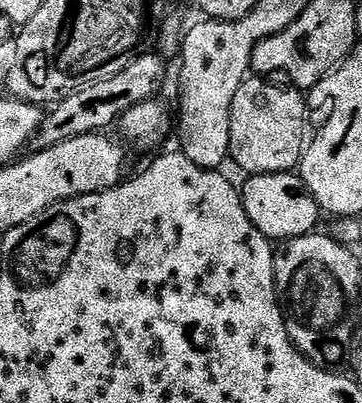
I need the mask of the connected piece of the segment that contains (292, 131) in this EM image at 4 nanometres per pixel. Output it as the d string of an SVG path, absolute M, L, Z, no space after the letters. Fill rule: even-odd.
M250 76L243 82L240 92L236 92L236 100L230 109L230 158L235 162L240 169L246 170L247 175L251 174L284 174L287 172L294 172L299 169L304 153L304 147L308 142L308 134L306 138L306 102L303 91L295 88L293 85L285 84L286 86L277 86L277 81L267 80L262 76Z

